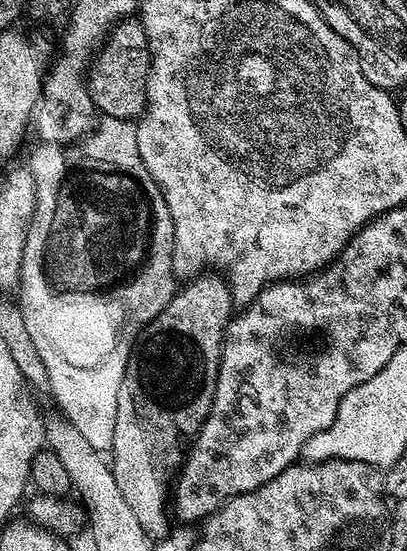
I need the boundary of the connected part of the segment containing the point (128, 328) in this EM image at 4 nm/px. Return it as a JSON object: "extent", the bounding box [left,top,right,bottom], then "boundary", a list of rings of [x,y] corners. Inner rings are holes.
{"extent":[16,117,178,451],"boundary":[[[104,117],[79,143],[72,143],[67,147],[57,145],[55,142],[39,144],[26,167],[31,171],[31,177],[34,179],[35,209],[22,247],[16,302],[22,311],[22,319],[26,319],[30,339],[33,340],[34,345],[40,345],[38,355],[42,355],[42,363],[46,363],[46,375],[50,375],[52,384],[50,393],[51,396],[56,396],[56,405],[64,412],[61,413],[63,420],[78,427],[78,432],[86,438],[86,443],[90,443],[90,447],[108,451],[114,443],[114,415],[118,415],[118,387],[122,387],[122,375],[126,371],[128,356],[132,354],[132,347],[136,343],[136,338],[140,336],[141,329],[162,312],[166,307],[164,301],[170,303],[178,288],[176,274],[168,277],[168,241],[174,241],[174,225],[168,225],[168,216],[170,216],[168,204],[162,191],[154,183],[150,171],[146,171],[146,163],[142,163],[142,155],[138,155],[136,125],[130,121]],[[83,161],[89,161],[92,164],[89,166],[92,167],[107,167],[112,171],[127,173],[144,189],[145,195],[156,203],[156,248],[152,252],[152,261],[148,262],[143,276],[133,282],[128,289],[121,289],[120,292],[106,297],[54,295],[48,290],[48,285],[45,285],[40,271],[42,256],[48,257],[51,253],[51,238],[55,230],[54,210],[61,187],[70,171],[80,167],[75,165],[80,165]]]}

